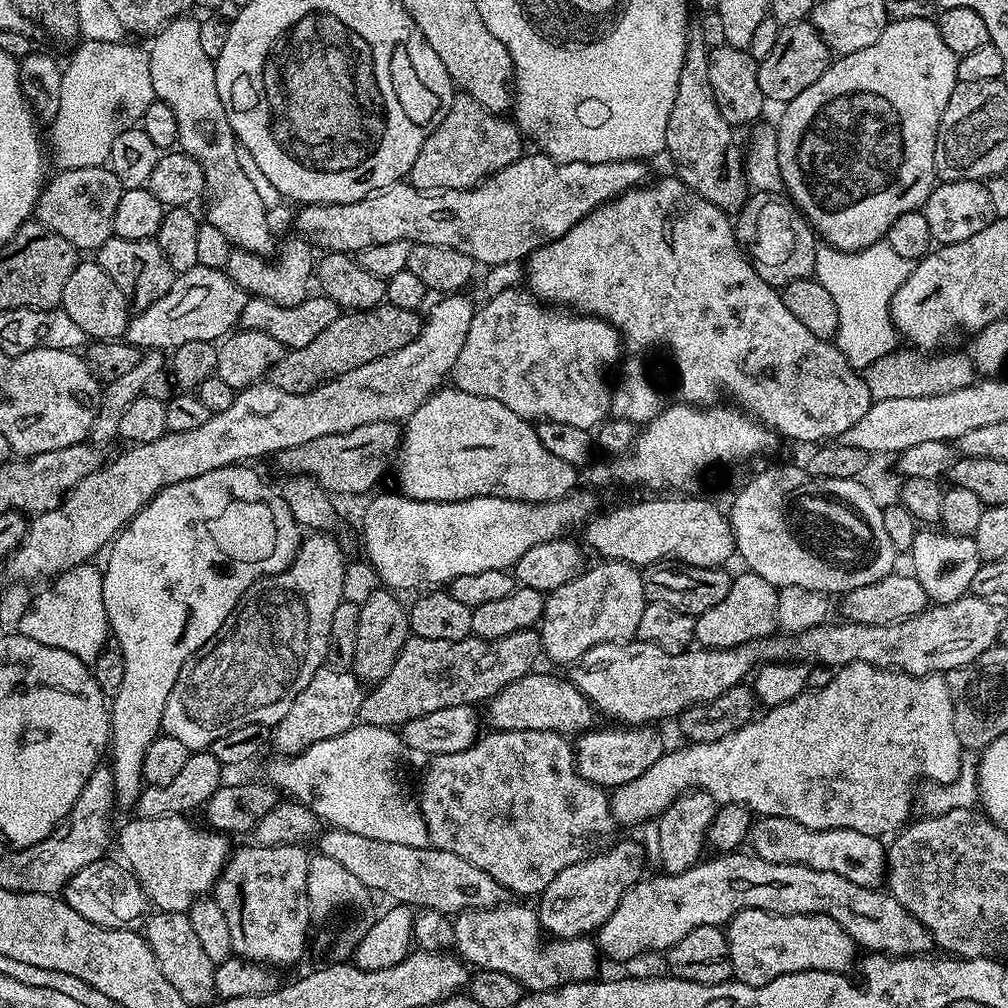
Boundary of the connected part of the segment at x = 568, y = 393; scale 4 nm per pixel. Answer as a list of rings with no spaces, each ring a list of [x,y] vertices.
[[[504,288],[473,311],[470,330],[458,353],[458,362],[454,362],[450,380],[466,394],[478,394],[502,402],[502,406],[514,410],[514,414],[529,422],[546,419],[592,430],[609,415],[612,390],[608,371],[612,367],[613,371],[621,363],[620,348],[620,333],[612,324],[559,306],[545,307],[527,290],[515,292],[512,288]]]

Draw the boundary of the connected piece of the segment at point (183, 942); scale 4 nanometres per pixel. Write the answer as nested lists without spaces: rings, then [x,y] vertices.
[[[157,911],[149,919],[146,925],[146,939],[150,950],[158,958],[158,966],[162,974],[166,974],[166,982],[186,998],[193,1006],[200,1004],[211,1005],[216,996],[214,986],[214,970],[216,965],[202,950],[202,942],[198,942],[198,937],[194,934],[194,926],[190,926],[190,918],[187,912],[162,912]]]

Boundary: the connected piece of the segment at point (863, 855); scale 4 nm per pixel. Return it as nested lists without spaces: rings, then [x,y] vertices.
[[[762,816],[753,819],[747,843],[752,844],[751,855],[771,864],[806,866],[819,872],[838,874],[854,882],[854,886],[867,888],[879,889],[886,880],[886,848],[881,837],[858,834],[858,830],[810,830],[802,826],[802,822],[794,822],[790,818]]]

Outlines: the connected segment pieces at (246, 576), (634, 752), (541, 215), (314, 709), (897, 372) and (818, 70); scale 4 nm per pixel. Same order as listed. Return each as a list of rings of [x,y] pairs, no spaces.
[[[231,464],[218,470],[210,470],[206,474],[198,474],[198,478],[190,478],[186,482],[178,482],[166,486],[153,500],[145,504],[141,512],[136,513],[134,519],[124,527],[123,532],[112,541],[107,553],[108,565],[103,565],[104,581],[102,582],[102,598],[106,602],[108,626],[114,642],[122,650],[122,658],[126,658],[126,674],[122,677],[122,690],[110,700],[110,767],[114,774],[114,790],[117,805],[122,809],[131,809],[139,798],[140,792],[146,787],[142,766],[146,758],[146,750],[150,750],[150,742],[161,735],[162,710],[166,710],[166,698],[170,698],[170,690],[174,690],[174,682],[178,682],[180,668],[202,646],[206,646],[208,637],[213,636],[220,629],[222,622],[237,608],[244,591],[263,576],[273,576],[289,568],[294,562],[296,551],[300,549],[302,539],[301,525],[296,523],[290,506],[286,506],[283,495],[276,492],[255,472],[255,467],[244,464]]]
[[[612,726],[585,730],[575,737],[576,773],[599,788],[611,790],[626,782],[634,782],[638,774],[646,774],[666,751],[664,740],[652,726]]]
[[[543,154],[521,155],[510,166],[498,170],[475,188],[445,188],[422,192],[411,183],[391,184],[370,193],[366,198],[345,204],[305,204],[296,216],[296,228],[301,237],[320,250],[355,254],[366,246],[379,246],[382,242],[407,240],[412,244],[437,244],[462,250],[477,265],[512,264],[515,260],[527,261],[534,250],[552,240],[562,238],[586,214],[610,202],[616,196],[639,188],[649,179],[648,164],[642,160],[622,162],[566,162],[561,164]]]
[[[340,666],[318,669],[314,678],[310,678],[310,686],[306,686],[302,694],[294,698],[294,706],[286,710],[286,718],[274,725],[275,751],[285,756],[293,756],[314,746],[314,742],[322,742],[350,730],[357,723],[365,695],[365,685],[356,677],[355,672]]]
[[[898,348],[895,352],[883,355],[863,369],[862,375],[873,401],[886,398],[932,397],[952,392],[956,388],[965,388],[975,381],[973,360],[967,353],[944,354],[926,359],[922,357],[925,355],[917,351],[905,349]]]
[[[811,21],[785,24],[781,27],[774,47],[766,58],[757,63],[758,86],[767,101],[785,104],[792,101],[807,86],[822,76],[832,61],[832,51]]]

